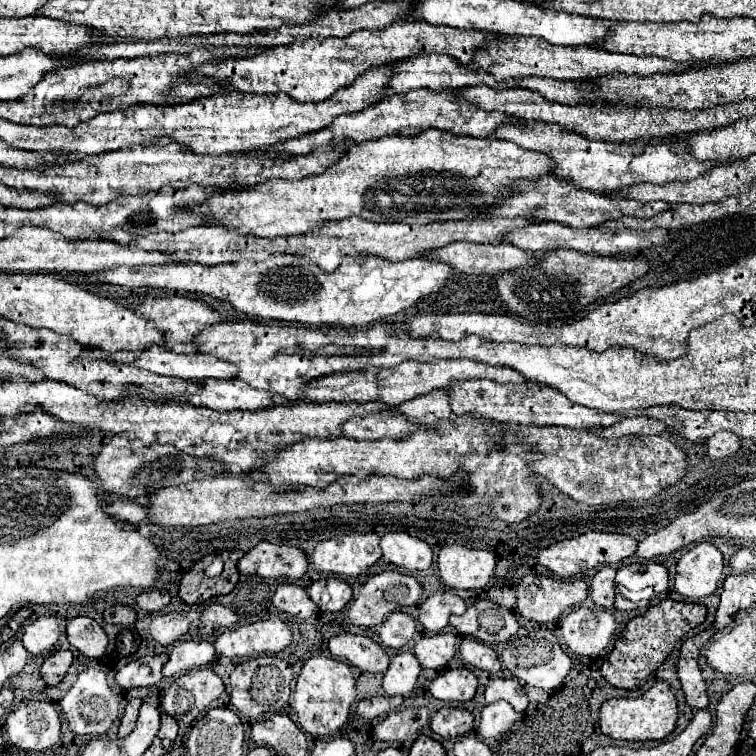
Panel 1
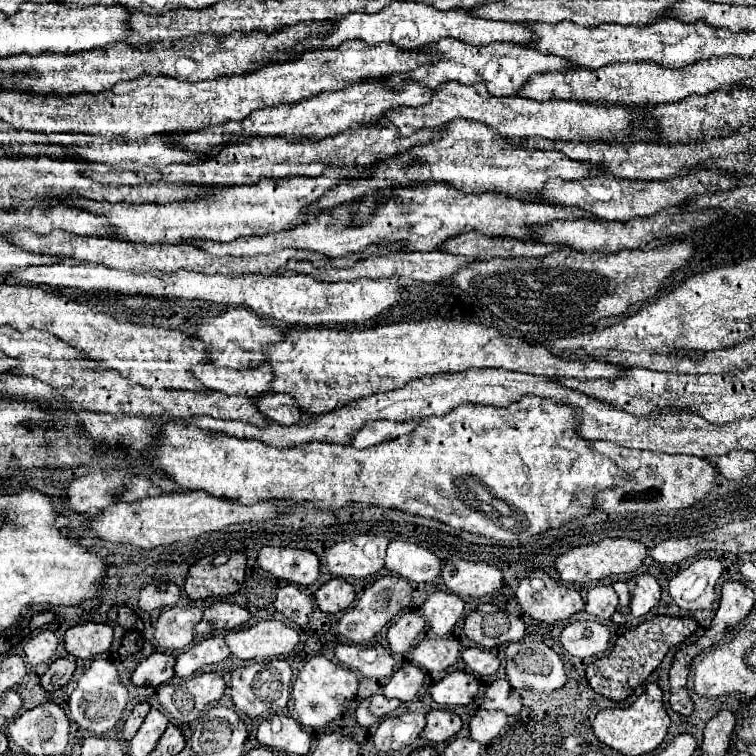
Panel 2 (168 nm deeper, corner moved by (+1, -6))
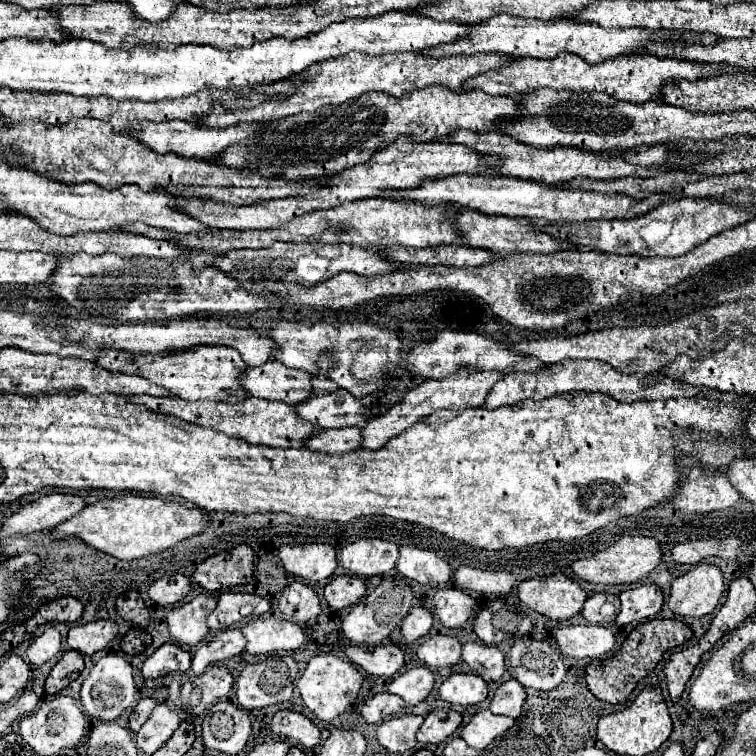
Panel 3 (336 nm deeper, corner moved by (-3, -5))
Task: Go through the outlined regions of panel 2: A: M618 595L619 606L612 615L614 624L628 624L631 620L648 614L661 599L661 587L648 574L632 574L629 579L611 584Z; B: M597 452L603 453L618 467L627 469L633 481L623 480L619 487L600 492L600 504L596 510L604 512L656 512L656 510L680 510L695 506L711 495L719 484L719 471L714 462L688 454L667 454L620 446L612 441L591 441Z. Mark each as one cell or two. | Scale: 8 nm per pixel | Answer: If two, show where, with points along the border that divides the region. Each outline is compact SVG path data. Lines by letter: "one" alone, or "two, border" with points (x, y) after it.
A: one
B: one

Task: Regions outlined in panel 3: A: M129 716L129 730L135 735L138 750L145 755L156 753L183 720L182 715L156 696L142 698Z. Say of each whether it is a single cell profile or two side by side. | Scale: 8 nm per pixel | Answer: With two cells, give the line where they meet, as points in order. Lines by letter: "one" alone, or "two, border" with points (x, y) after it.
A: two, border (158, 700), (148, 718), (135, 734)

